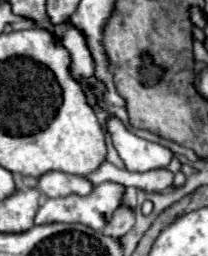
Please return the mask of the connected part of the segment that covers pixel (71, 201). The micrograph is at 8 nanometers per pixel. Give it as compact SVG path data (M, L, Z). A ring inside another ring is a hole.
M104 182L94 188L90 196L64 196L48 198L36 214L36 224L48 222L82 222L94 230L102 230L112 212L122 202L124 186Z

